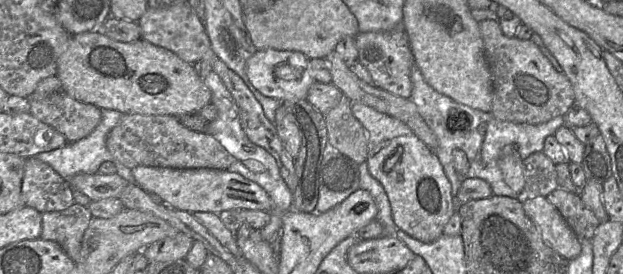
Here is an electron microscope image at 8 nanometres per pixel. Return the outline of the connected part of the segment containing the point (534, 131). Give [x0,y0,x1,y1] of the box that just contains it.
[409,63,565,200]

